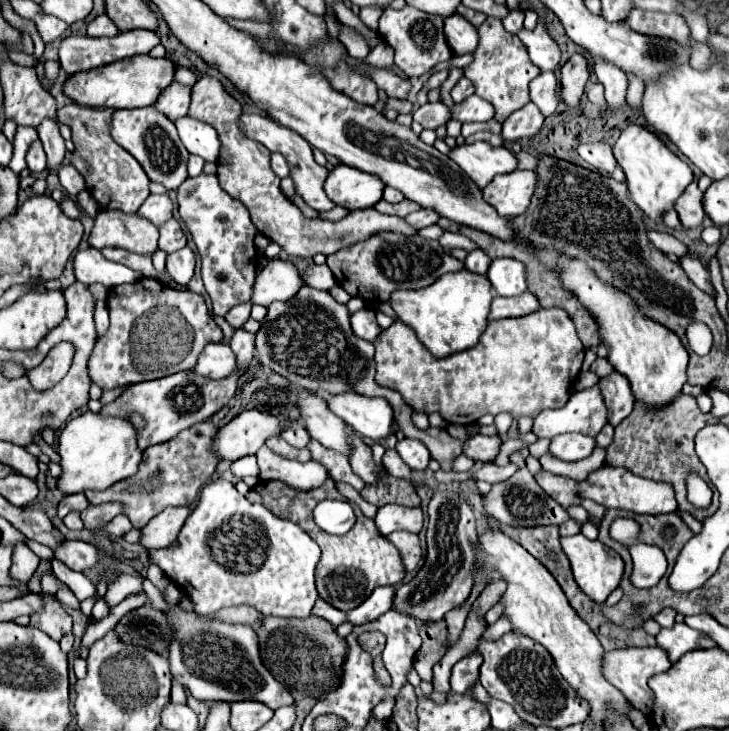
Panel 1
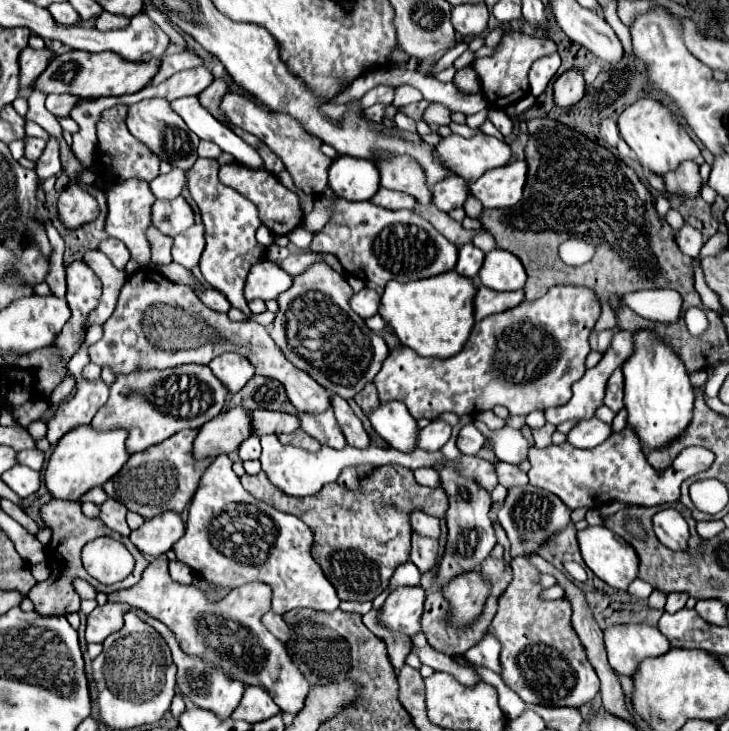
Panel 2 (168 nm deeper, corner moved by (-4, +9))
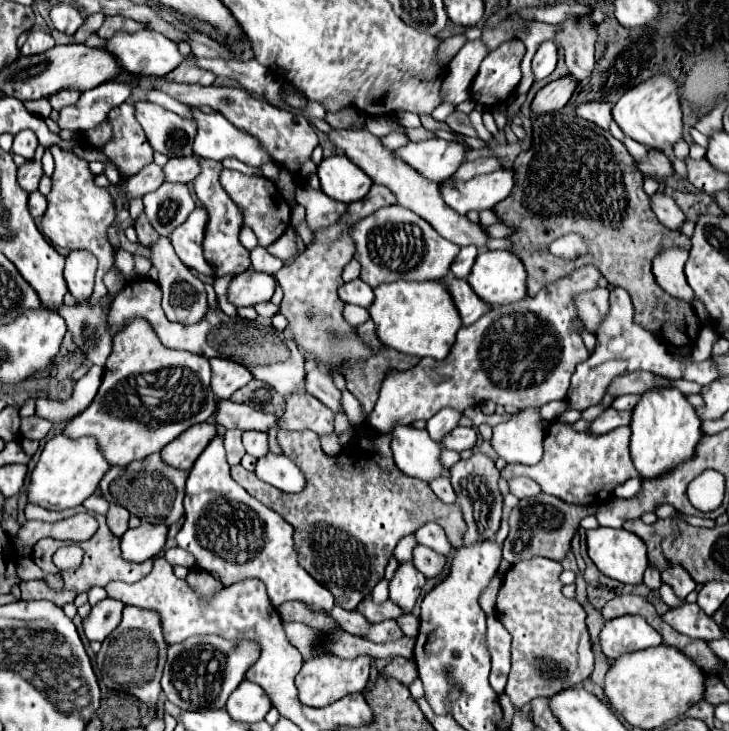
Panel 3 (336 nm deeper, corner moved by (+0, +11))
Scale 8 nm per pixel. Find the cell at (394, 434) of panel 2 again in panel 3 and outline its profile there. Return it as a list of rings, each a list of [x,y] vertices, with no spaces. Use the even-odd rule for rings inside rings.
[[[393,425],[391,429],[391,449],[395,457],[395,465],[421,481],[431,481],[443,473],[439,463],[441,445],[431,441],[425,429],[415,429],[413,425]]]

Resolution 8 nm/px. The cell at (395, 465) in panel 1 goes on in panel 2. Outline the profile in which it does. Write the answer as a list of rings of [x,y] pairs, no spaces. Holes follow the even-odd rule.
[[[417,469],[413,473],[415,473],[417,483],[421,483],[425,487],[441,487],[441,483],[439,483],[439,471],[435,471],[435,469]]]

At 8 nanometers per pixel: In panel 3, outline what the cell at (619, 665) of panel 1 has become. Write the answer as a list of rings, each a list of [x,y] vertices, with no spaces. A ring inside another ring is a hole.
[[[623,615],[605,623],[601,631],[601,647],[609,659],[617,659],[627,651],[641,651],[661,645],[661,635],[647,625],[643,617]]]

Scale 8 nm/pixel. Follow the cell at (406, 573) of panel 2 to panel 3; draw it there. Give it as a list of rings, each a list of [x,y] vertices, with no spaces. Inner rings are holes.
[[[405,537],[405,541],[403,543],[399,543],[397,547],[395,547],[395,559],[401,563],[409,563],[411,561],[411,549],[413,549],[413,545],[415,545],[417,541],[415,541],[415,537]]]

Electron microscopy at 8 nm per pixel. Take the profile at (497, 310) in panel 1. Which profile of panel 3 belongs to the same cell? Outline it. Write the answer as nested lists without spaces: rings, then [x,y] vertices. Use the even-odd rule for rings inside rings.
[[[449,275],[447,277],[447,287],[453,295],[453,301],[455,301],[457,309],[459,309],[463,325],[475,323],[481,315],[485,315],[487,311],[493,309],[493,305],[479,299],[479,295],[471,289],[471,285],[465,279],[457,279],[457,277]]]

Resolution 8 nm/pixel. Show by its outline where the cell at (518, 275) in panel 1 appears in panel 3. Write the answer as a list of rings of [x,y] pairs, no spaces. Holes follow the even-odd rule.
[[[481,251],[467,281],[483,301],[493,305],[513,303],[527,295],[523,263],[509,251]]]

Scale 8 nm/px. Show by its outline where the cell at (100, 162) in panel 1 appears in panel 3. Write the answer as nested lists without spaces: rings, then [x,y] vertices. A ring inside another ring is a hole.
[[[123,103],[111,109],[105,121],[111,125],[113,135],[101,151],[117,165],[123,177],[135,175],[153,161],[153,149],[145,139],[141,125],[133,117],[133,105]]]

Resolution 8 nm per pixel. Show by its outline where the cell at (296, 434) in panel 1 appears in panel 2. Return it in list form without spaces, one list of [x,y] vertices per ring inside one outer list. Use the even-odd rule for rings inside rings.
[[[255,409],[249,411],[251,415],[251,425],[255,425],[255,431],[251,429],[251,435],[267,435],[267,433],[293,433],[295,429],[299,429],[299,419],[295,415],[289,413],[279,413],[279,411],[263,411],[263,409]]]

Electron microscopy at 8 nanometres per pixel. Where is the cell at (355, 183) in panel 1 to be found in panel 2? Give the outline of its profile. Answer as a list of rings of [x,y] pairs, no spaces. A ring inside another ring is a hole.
[[[339,155],[329,167],[329,189],[347,201],[369,201],[379,189],[379,171],[369,159]]]

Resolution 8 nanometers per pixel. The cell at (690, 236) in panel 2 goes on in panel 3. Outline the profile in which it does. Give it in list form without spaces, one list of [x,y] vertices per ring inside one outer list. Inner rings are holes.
[[[651,195],[651,205],[653,205],[653,211],[655,211],[657,219],[661,221],[661,225],[665,225],[671,231],[681,231],[687,217],[671,197]]]

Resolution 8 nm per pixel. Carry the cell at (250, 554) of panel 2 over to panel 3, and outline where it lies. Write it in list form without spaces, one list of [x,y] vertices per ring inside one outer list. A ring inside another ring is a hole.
[[[217,435],[199,455],[187,477],[185,489],[185,523],[177,533],[177,545],[189,551],[197,567],[217,575],[225,587],[249,577],[257,577],[269,591],[269,601],[277,609],[285,601],[303,601],[319,609],[335,605],[333,595],[319,585],[301,565],[295,551],[295,529],[277,511],[247,495],[231,477],[225,459],[223,439]],[[227,523],[237,523],[229,527]]]

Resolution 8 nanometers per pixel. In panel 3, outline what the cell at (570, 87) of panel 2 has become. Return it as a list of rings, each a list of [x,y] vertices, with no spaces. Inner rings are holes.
[[[571,75],[561,77],[557,81],[551,81],[543,89],[539,89],[539,93],[535,95],[535,99],[533,99],[533,111],[537,115],[559,111],[571,99],[571,95],[575,93],[575,87],[577,87],[577,81]]]

